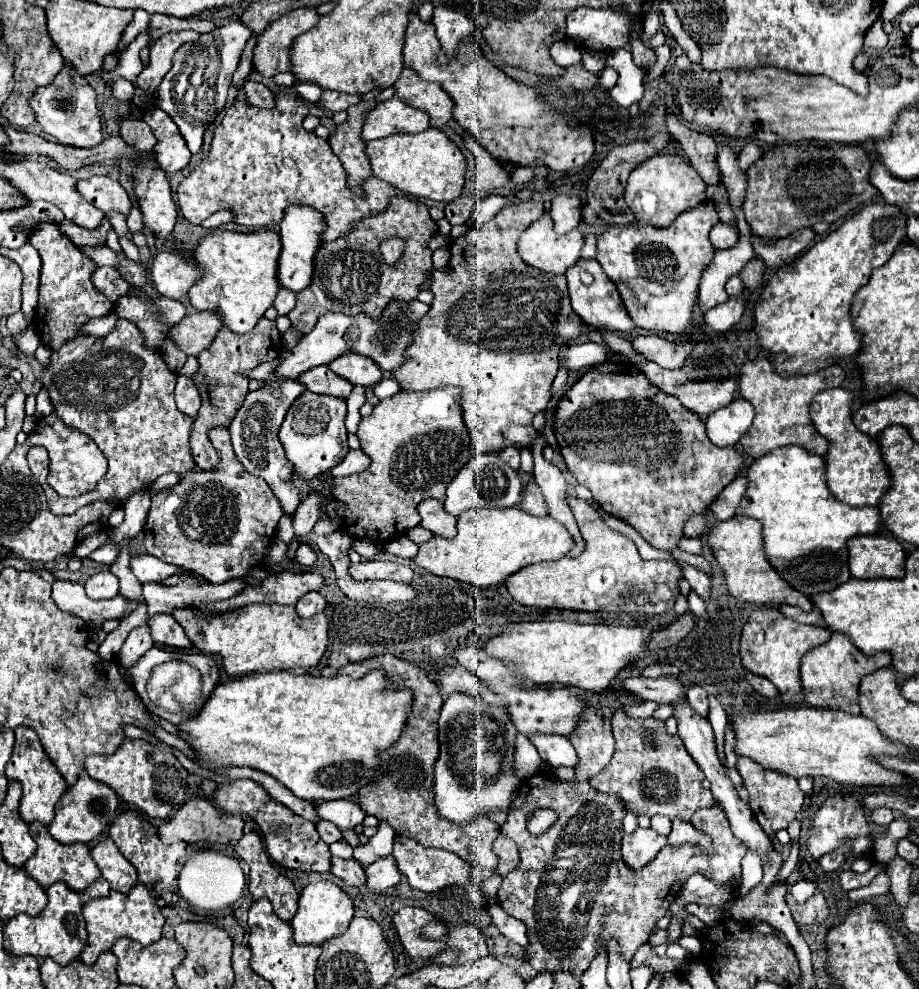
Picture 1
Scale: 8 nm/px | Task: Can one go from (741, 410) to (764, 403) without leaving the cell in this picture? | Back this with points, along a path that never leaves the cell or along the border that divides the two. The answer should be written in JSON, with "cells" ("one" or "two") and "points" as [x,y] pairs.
{"cells":"two","points":[[738,395],[745,400],[749,400],[755,407],[753,424],[745,432],[740,443]]}

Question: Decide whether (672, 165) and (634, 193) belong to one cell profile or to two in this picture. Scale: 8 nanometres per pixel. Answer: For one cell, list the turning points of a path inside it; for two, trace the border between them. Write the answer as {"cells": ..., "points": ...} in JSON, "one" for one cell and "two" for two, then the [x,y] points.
{"cells":"one","points":[[651,178]]}

